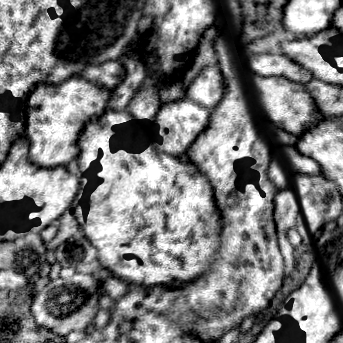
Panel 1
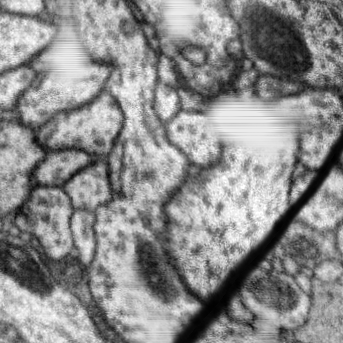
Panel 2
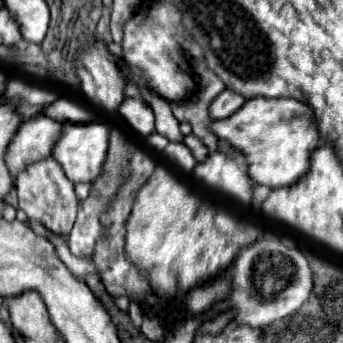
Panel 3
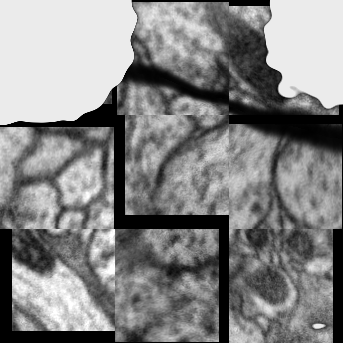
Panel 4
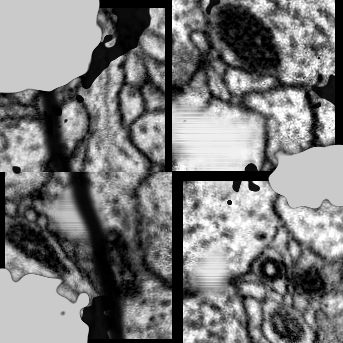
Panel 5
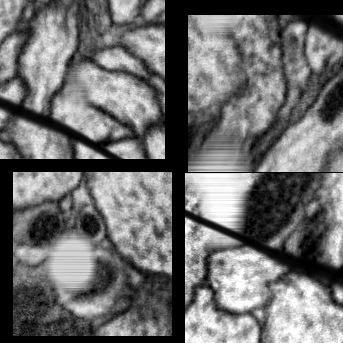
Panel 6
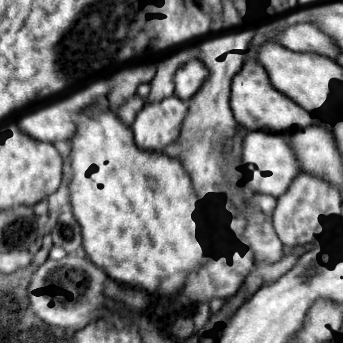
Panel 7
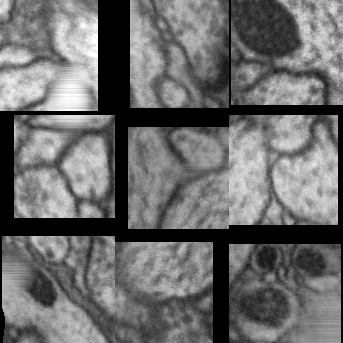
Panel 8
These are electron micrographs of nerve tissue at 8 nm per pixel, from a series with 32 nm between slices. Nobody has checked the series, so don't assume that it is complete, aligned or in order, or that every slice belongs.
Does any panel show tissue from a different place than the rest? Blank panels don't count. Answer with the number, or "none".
none

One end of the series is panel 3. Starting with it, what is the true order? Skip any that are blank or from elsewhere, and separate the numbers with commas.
3, 7, 6, 8, 1, 4, 2, 5

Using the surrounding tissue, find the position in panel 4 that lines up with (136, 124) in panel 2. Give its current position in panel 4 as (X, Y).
(140, 95)

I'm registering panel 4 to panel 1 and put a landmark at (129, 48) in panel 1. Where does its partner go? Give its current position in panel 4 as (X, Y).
(229, 81)

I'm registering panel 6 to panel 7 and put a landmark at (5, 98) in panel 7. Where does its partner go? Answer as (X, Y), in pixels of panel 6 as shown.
(190, 242)

